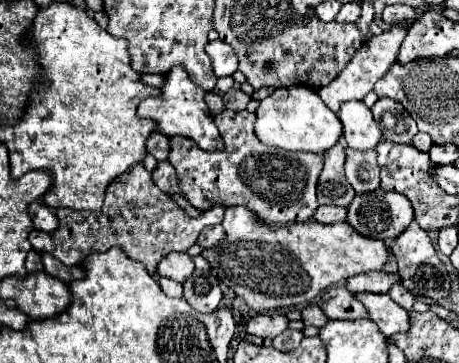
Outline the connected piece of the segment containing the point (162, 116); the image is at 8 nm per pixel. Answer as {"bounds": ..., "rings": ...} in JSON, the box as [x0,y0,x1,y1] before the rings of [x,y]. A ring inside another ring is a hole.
{"bounds":[138,65,224,151],"rings":[[[178,65],[166,75],[166,83],[162,87],[162,97],[146,97],[138,105],[138,115],[154,119],[158,123],[158,131],[168,137],[180,135],[180,137],[192,139],[198,147],[202,147],[206,151],[220,151],[220,149],[224,149],[224,139],[220,137],[220,133],[214,125],[214,117],[208,111],[204,97],[206,97],[206,91],[190,79],[188,71],[182,65]]]}

